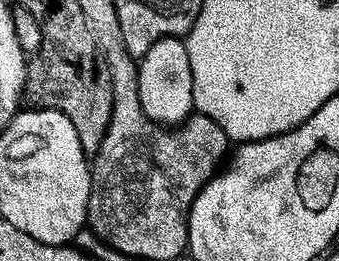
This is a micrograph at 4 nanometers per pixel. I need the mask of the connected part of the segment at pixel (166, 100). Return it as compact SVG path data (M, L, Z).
M181 37L161 38L148 48L148 52L138 62L138 95L142 111L159 124L173 128L186 121L194 110L194 85L192 84L192 64L188 64L188 48Z

